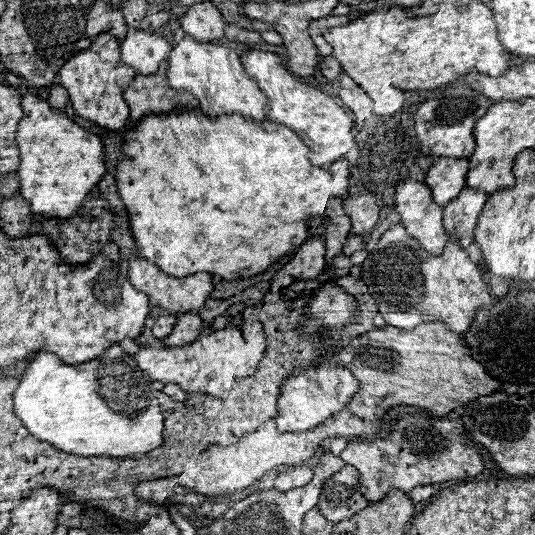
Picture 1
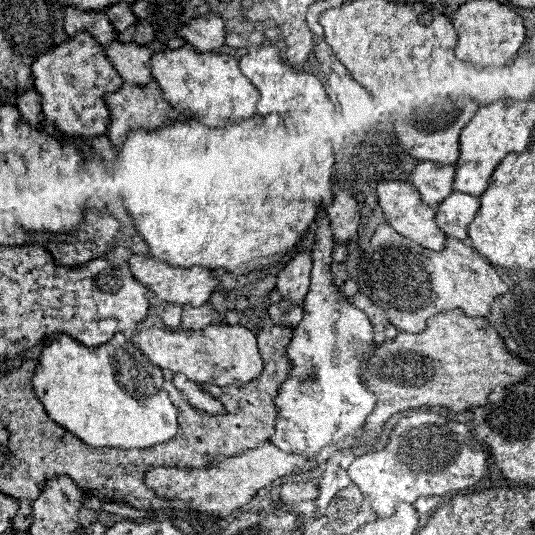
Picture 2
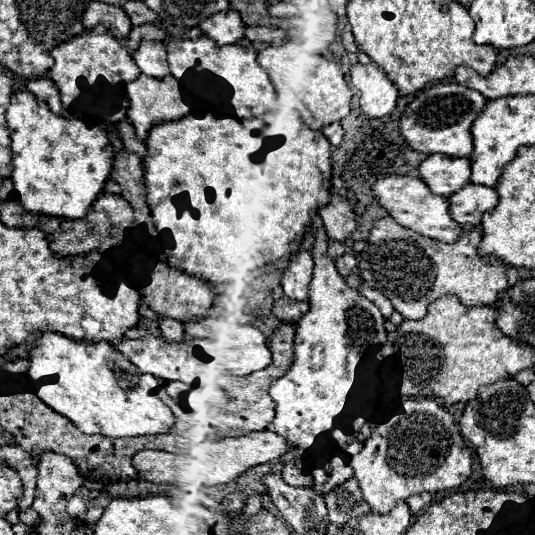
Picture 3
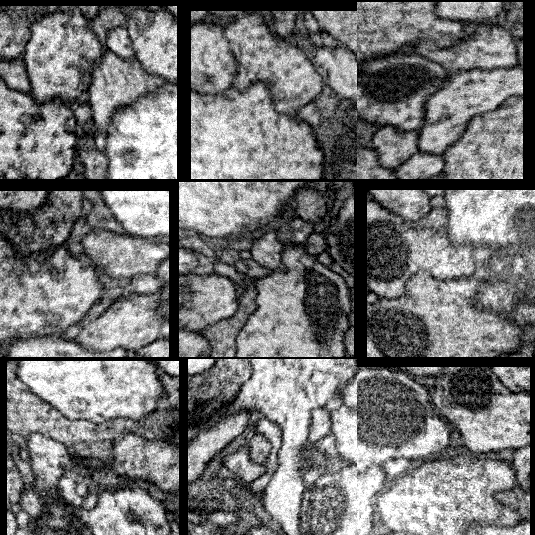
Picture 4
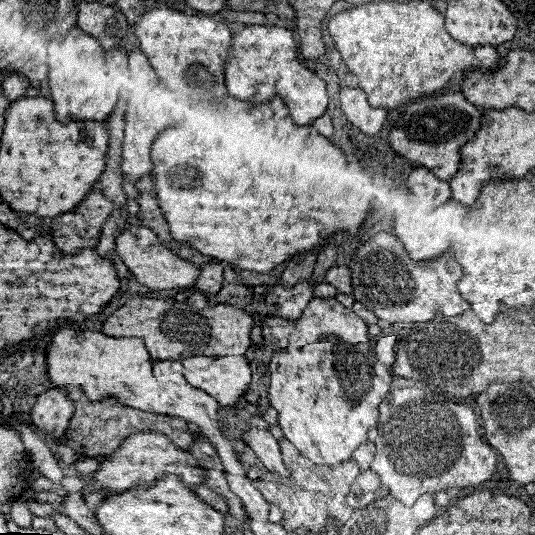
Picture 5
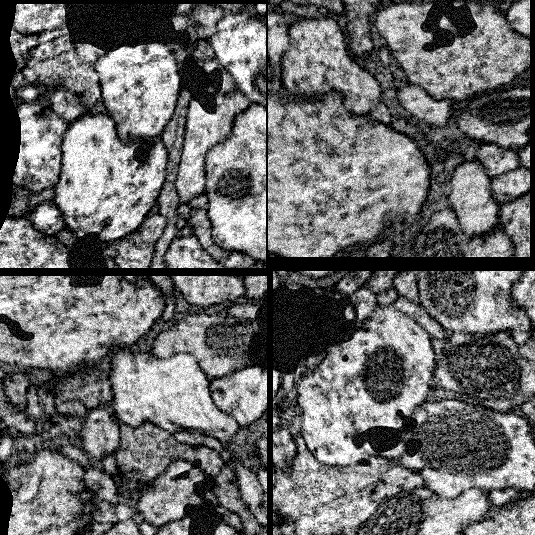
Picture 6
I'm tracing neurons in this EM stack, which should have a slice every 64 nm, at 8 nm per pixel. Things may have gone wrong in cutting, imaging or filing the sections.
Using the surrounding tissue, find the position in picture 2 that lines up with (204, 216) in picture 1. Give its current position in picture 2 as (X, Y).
(210, 205)

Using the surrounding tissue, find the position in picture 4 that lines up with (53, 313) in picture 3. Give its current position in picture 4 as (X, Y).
(15, 316)

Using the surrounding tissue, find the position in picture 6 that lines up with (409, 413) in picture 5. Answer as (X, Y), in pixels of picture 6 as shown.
(445, 421)

